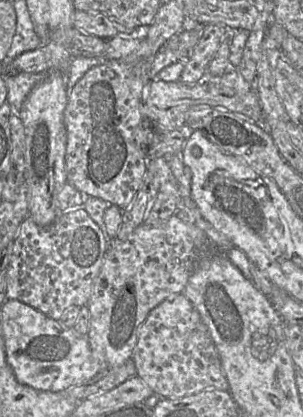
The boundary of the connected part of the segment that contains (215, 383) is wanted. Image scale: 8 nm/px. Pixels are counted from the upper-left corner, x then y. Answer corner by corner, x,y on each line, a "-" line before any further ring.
183,293
170,296
151,310
139,329
131,360
135,364
136,376
160,398
180,399
205,390
229,392
229,384
209,331

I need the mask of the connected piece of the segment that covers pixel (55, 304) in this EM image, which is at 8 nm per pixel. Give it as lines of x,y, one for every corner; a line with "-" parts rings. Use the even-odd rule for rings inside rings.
84,207
60,211
55,221
46,227
38,225
32,218
27,218
10,246
6,259
7,299
24,302
54,320
59,320
72,307
87,306
109,243
106,233
93,221

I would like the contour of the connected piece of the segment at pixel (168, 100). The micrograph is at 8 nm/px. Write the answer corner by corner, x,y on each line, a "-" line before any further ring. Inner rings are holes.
229,68
220,77
204,76
196,83
185,83
181,80
167,82
159,78
151,79
146,91
143,115
156,130
177,130
186,126
185,114
195,106
224,109
244,115
256,123
262,121
261,102
257,91
234,68

